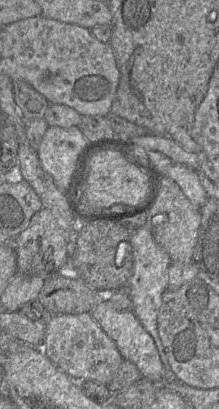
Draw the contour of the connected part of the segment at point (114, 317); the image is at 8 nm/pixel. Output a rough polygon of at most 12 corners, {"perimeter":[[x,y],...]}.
{"perimeter":[[108,299],[91,315],[144,378],[165,380],[155,342],[133,311]]}

